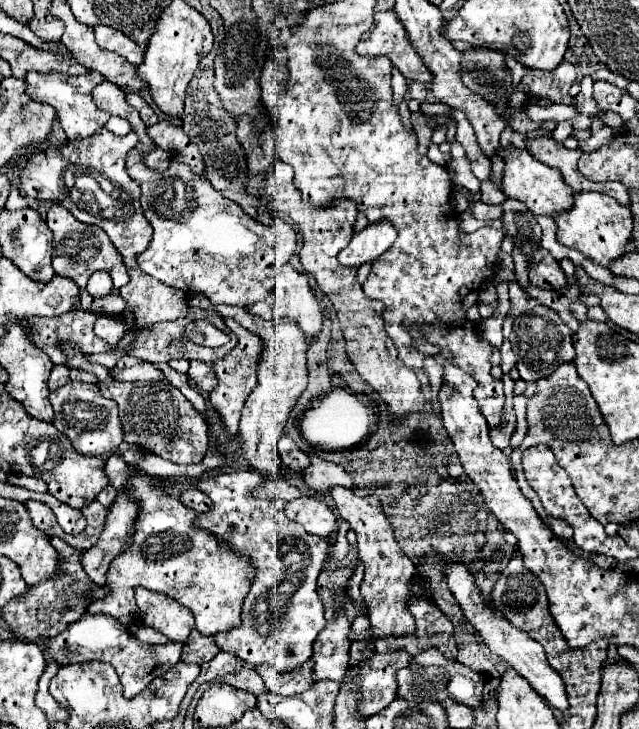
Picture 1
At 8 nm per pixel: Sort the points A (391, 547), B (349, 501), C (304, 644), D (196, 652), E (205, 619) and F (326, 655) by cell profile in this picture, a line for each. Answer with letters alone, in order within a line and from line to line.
A B
C
D
E
F

